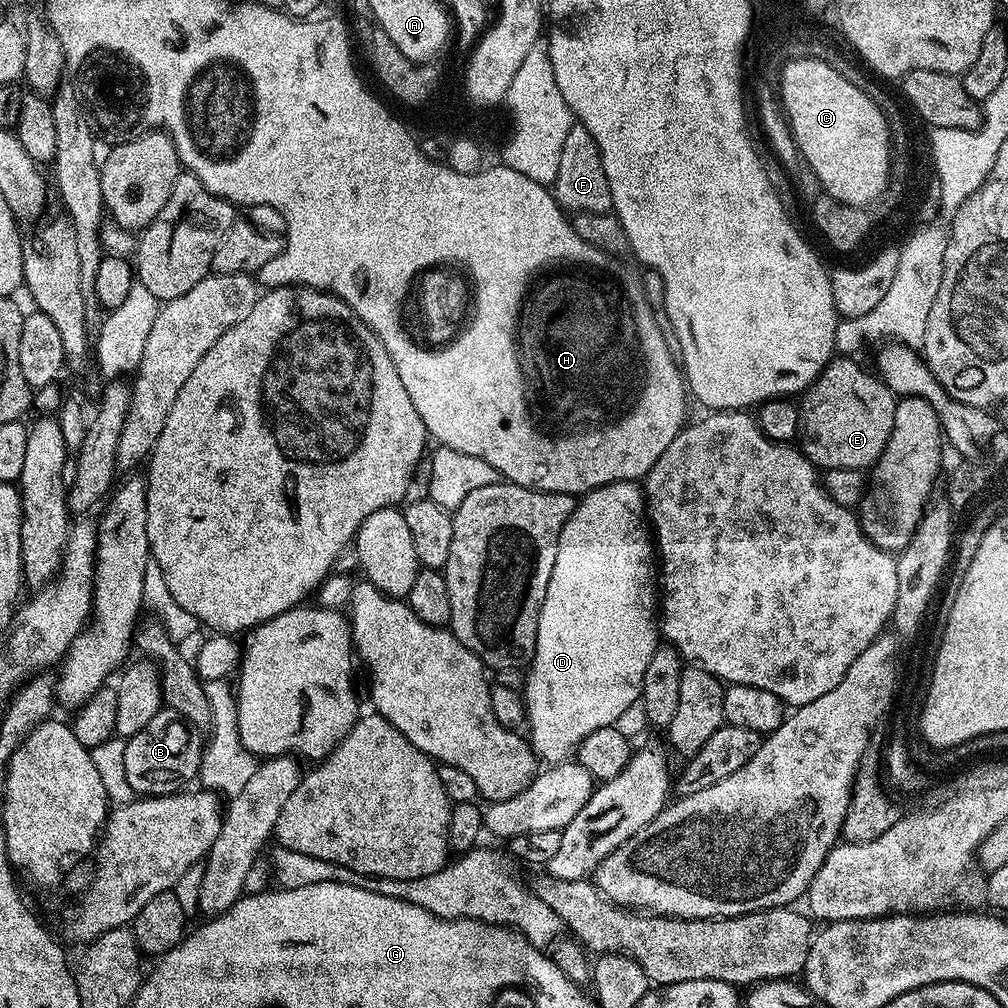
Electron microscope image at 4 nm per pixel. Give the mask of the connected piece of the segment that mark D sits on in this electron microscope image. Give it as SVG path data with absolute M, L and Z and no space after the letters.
M623 480L596 488L592 492L585 492L579 497L574 514L570 514L566 526L562 526L562 534L558 538L558 554L554 558L554 570L550 574L550 582L546 586L546 598L542 598L542 606L538 614L538 634L534 654L527 665L528 677L524 680L524 688L522 687L526 736L537 761L548 766L571 761L576 747L590 734L594 734L594 730L610 728L620 722L616 720L622 719L627 714L628 707L639 701L646 666L650 666L650 658L654 658L654 650L661 640L662 632L658 627L658 576L654 571L654 536L646 519L646 505L641 485L635 480Z

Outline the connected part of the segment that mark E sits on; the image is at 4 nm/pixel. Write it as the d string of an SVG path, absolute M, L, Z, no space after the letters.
M833 358L799 401L798 444L817 469L871 469L892 436L897 397L879 375L868 373L856 360Z

